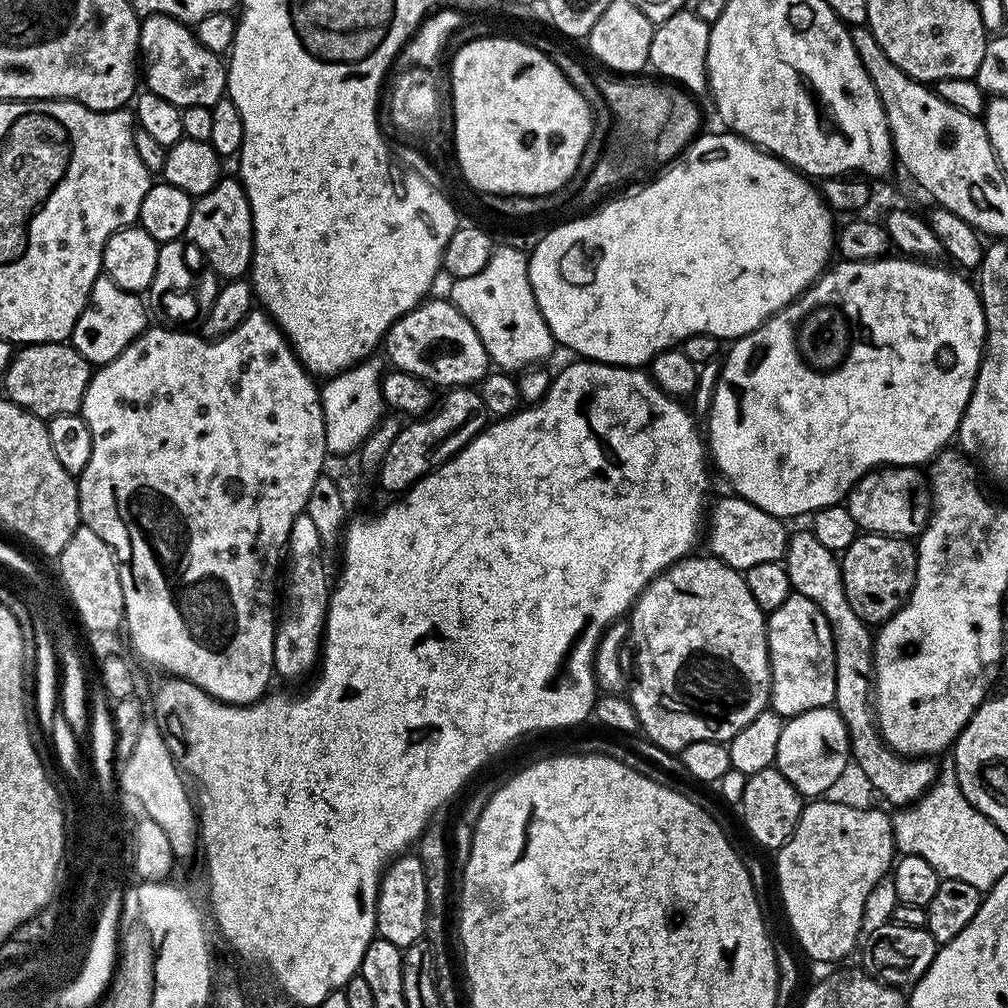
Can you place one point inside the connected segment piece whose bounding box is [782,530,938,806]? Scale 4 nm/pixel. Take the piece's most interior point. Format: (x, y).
(814, 572)

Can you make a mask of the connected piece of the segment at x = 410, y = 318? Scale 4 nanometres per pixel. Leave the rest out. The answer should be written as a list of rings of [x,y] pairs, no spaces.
[[[425,299],[417,308],[398,318],[398,322],[394,322],[384,335],[382,348],[391,367],[427,380],[433,386],[441,384],[444,390],[479,385],[480,379],[490,370],[482,338],[478,338],[474,326],[466,322],[464,315],[452,305],[451,299],[432,299]]]

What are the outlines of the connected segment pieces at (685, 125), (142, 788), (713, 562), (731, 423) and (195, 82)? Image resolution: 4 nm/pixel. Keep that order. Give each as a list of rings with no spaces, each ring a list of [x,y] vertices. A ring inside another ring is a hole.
[[[601,75],[598,83],[612,115],[612,126],[598,158],[598,166],[594,166],[579,185],[580,193],[576,200],[584,210],[595,209],[605,199],[604,188],[616,188],[651,168],[659,169],[675,161],[701,131],[700,112],[692,101],[695,99],[685,89],[656,78],[640,80],[644,78],[604,75],[608,76]]]
[[[145,719],[142,730],[138,733],[138,742],[134,745],[134,751],[130,753],[130,758],[123,761],[120,772],[120,784],[124,787],[124,792],[132,800],[140,803],[140,808],[145,817],[154,822],[158,822],[158,826],[162,826],[162,830],[166,833],[166,838],[170,838],[170,850],[174,853],[177,861],[183,862],[188,860],[192,855],[198,852],[198,812],[194,807],[194,800],[188,797],[189,785],[186,783],[185,777],[182,775],[181,769],[176,763],[176,759],[172,757],[172,751],[164,746],[164,739],[160,733],[160,728],[156,725],[155,719]]]
[[[696,555],[655,576],[630,609],[630,648],[636,651],[636,681],[631,681],[630,699],[642,732],[672,754],[680,753],[690,742],[732,740],[746,722],[769,707],[772,690],[766,613],[750,598],[737,569],[707,555]]]
[[[889,254],[878,260],[846,260],[841,259],[840,264],[833,263],[831,267],[825,270],[817,280],[812,283],[800,297],[797,298],[792,304],[788,304],[781,312],[775,312],[761,328],[755,328],[750,334],[739,337],[731,345],[732,348],[723,357],[724,369],[720,372],[720,377],[716,380],[716,389],[712,392],[712,409],[708,412],[708,432],[706,428],[706,448],[710,453],[711,463],[725,476],[726,479],[732,483],[731,491],[735,495],[740,496],[744,500],[749,500],[754,506],[758,506],[762,510],[766,510],[771,516],[778,516],[781,518],[789,518],[788,516],[800,516],[817,512],[820,508],[825,508],[831,504],[841,503],[847,497],[850,489],[856,485],[857,482],[864,477],[864,475],[873,468],[881,466],[924,466],[929,463],[937,454],[945,451],[949,447],[948,439],[957,435],[960,427],[960,419],[968,405],[968,399],[972,393],[972,387],[976,381],[978,374],[978,366],[980,359],[984,353],[984,335],[986,334],[986,318],[984,311],[980,305],[979,291],[971,279],[968,280],[963,271],[953,270],[951,267],[943,268],[943,263],[940,262],[925,262],[915,258],[905,258],[900,254]]]
[[[144,16],[140,21],[140,51],[142,80],[147,91],[174,102],[174,106],[186,109],[190,106],[206,106],[219,102],[226,92],[226,64],[217,53],[206,50],[198,42],[195,31],[181,20],[169,16]]]

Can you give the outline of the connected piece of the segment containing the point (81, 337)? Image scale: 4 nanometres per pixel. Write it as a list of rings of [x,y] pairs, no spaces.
[[[101,274],[90,290],[88,304],[74,326],[70,343],[89,364],[108,364],[114,358],[118,358],[122,350],[130,346],[130,342],[139,338],[149,324],[150,313],[145,301],[135,292],[122,290],[122,286],[118,286],[118,282],[111,280],[107,274]]]

